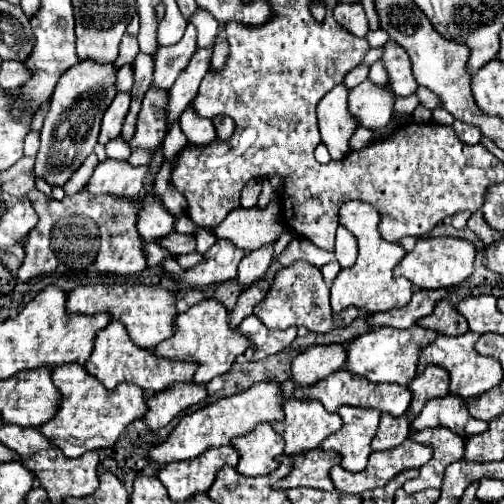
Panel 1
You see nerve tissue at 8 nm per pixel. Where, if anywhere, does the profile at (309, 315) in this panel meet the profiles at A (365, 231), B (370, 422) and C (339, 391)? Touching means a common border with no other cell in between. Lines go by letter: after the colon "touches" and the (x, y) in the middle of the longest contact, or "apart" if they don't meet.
A: touches (342, 310)
B: apart
C: apart

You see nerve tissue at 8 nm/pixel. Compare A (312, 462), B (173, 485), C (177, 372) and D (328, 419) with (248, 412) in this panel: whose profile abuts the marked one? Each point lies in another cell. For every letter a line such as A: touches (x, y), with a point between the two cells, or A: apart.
A: apart
B: touches (197, 455)
C: apart
D: touches (283, 414)

